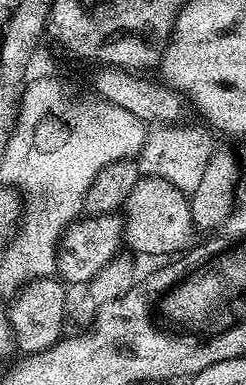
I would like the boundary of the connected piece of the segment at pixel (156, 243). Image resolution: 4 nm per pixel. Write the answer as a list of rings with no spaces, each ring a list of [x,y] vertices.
[[[146,176],[135,184],[125,206],[125,245],[128,250],[131,248],[147,257],[162,258],[174,254],[184,244],[182,241],[191,229],[193,222],[188,198],[175,186]]]

